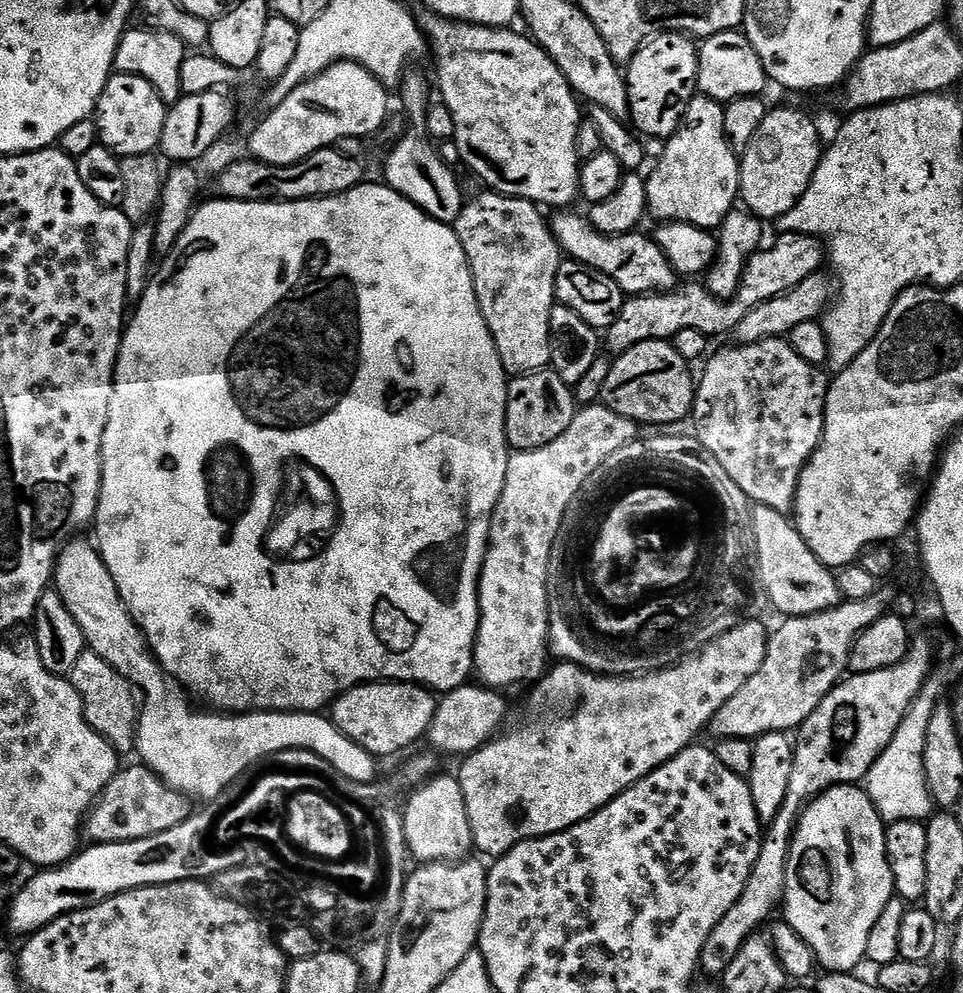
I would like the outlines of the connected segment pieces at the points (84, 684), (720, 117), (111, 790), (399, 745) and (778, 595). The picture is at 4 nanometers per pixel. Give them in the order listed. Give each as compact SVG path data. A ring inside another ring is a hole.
M86 650L82 658L78 658L78 666L74 666L70 679L82 698L84 721L95 732L102 734L102 738L106 738L106 742L110 742L112 749L121 757L133 755L138 723L138 696L130 681L118 674L118 670L110 666L110 662L98 658L98 654L90 650Z
M695 95L684 115L684 121L675 136L667 141L664 157L656 164L652 177L647 177L648 212L657 216L657 221L674 224L689 224L709 230L719 229L720 224L732 211L740 194L740 161L737 153L728 145L724 133L724 104L709 96Z
M121 767L87 813L82 832L87 839L89 836L92 844L134 842L138 838L150 838L154 834L162 834L162 830L174 830L174 826L186 822L186 818L192 815L194 808L189 797L171 788L151 768L139 767Z
M373 682L360 684L349 692L342 693L330 705L330 719L346 738L350 738L358 746L362 746L368 753L377 758L396 756L407 750L411 744L423 741L428 734L428 727L432 725L438 700L429 689L418 684L403 682Z
M761 504L755 505L750 512L750 527L758 544L758 580L764 587L764 593L768 596L768 603L774 609L777 608L781 617L813 616L819 612L825 612L841 603L840 587L836 585L836 576L833 569L822 563L812 553L810 546L800 537L800 531L795 523L785 513L778 510L770 510Z

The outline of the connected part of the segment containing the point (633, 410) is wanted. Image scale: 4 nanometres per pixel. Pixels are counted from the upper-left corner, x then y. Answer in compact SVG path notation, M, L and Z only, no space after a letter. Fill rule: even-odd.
M669 341L638 342L638 346L619 353L611 363L600 400L604 407L614 410L614 414L630 418L637 426L676 424L691 417L697 381L694 372L692 376L688 369L691 368L689 361L684 360Z

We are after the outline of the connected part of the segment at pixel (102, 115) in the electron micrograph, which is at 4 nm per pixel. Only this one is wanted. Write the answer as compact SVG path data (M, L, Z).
M113 73L99 96L94 113L100 143L122 158L153 153L160 145L167 109L154 86L141 76Z

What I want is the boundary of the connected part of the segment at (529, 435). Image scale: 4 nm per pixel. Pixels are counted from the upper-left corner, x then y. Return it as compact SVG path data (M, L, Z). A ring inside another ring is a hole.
M545 370L511 377L506 398L506 438L509 449L529 452L538 450L538 446L546 446L546 442L554 442L554 438L562 438L566 426L574 422L577 411L573 385L562 382L556 372Z

